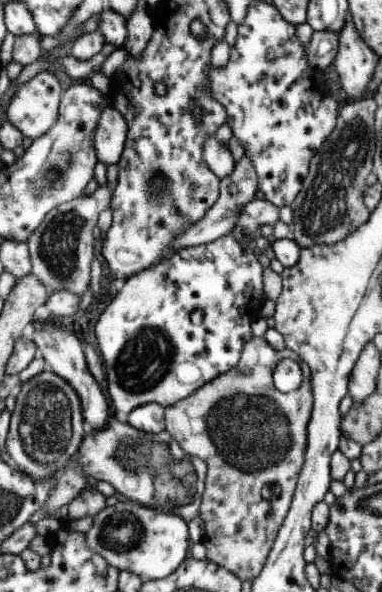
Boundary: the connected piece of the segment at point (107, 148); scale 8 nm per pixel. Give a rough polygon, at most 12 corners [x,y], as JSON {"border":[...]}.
{"border":[[112,106],[95,132],[98,160],[118,164],[129,124]]}

